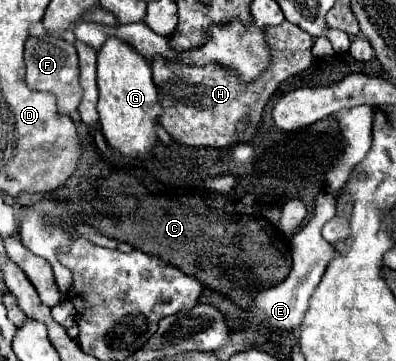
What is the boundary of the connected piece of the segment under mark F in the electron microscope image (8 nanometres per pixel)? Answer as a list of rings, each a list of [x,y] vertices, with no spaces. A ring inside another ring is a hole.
[[[40,36],[40,38],[28,38],[26,40],[26,84],[32,90],[52,92],[58,98],[58,110],[64,114],[74,114],[80,100],[82,100],[82,88],[80,88],[80,70],[78,70],[78,54],[72,44],[68,44],[62,38],[54,36]]]

